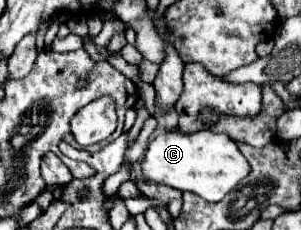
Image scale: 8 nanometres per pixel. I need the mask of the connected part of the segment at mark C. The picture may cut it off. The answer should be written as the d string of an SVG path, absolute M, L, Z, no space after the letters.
M201 130L193 134L165 132L155 136L141 160L141 170L147 182L165 184L181 192L193 192L207 202L219 202L249 174L249 164L231 138L211 130Z

